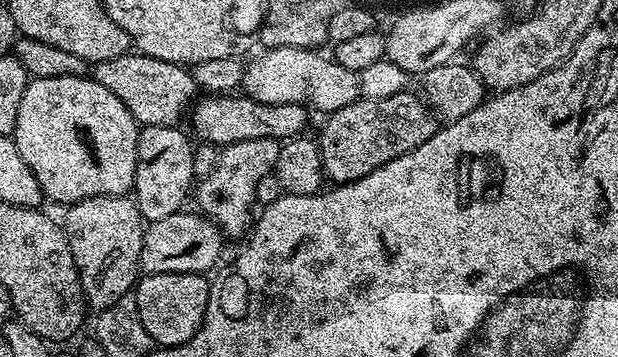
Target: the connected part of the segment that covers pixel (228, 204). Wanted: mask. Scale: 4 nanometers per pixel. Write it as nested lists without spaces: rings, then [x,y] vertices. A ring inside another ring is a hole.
[[[251,138],[224,145],[217,153],[215,170],[211,170],[211,174],[200,177],[196,181],[196,211],[207,217],[212,224],[217,225],[226,237],[241,235],[244,237],[251,228],[251,217],[257,204],[259,178],[272,173],[275,162],[279,158],[281,145],[282,141],[275,138]],[[249,215],[251,215],[250,220]]]

